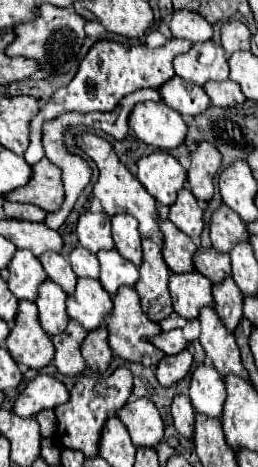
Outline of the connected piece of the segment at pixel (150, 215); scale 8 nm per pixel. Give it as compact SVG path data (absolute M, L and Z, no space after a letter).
M76 133L76 145L98 165L98 173L100 173L100 175L98 175L98 181L94 183L92 193L94 193L94 197L102 203L104 211L106 211L110 217L116 215L116 213L130 213L132 217L136 217L136 221L138 221L138 231L140 231L140 235L144 235L144 237L148 237L148 231L158 231L160 227L158 227L158 221L156 221L156 217L158 217L156 201L154 201L154 199L150 197L150 193L138 183L138 179L120 163L120 159L116 157L112 145L110 145L106 139L94 135L94 133Z

